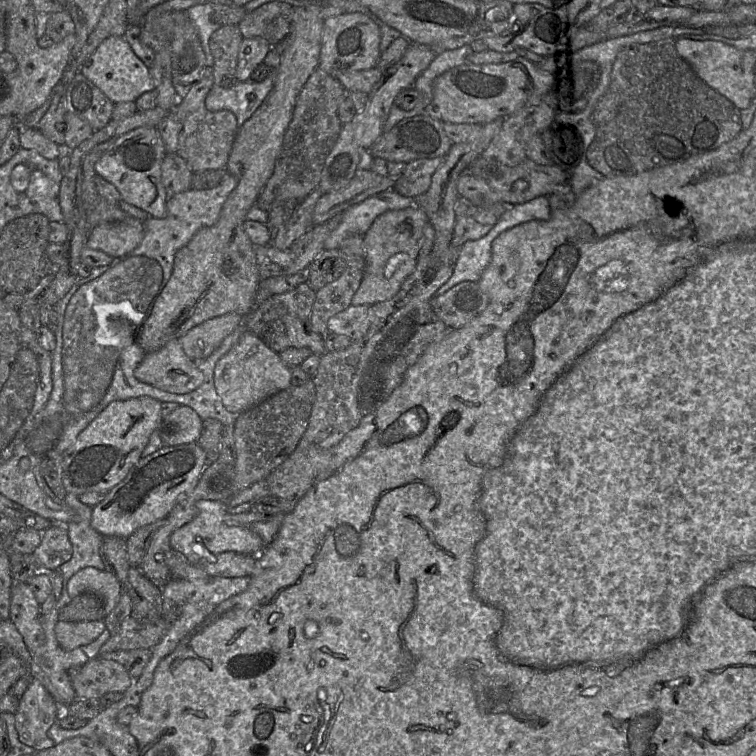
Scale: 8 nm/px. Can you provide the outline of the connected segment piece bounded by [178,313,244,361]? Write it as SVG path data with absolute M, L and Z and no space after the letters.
M227 313L208 319L191 328L178 340L186 356L192 361L209 357L223 340L240 328L244 317Z

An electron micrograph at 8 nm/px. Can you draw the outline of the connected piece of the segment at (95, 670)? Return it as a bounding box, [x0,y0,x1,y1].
[72,657,133,699]

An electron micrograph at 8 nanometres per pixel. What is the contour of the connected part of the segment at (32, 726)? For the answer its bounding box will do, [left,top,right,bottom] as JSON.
[14,679,62,751]

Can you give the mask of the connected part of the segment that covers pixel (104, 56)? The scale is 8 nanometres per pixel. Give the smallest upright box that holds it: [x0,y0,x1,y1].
[80,36,155,104]

